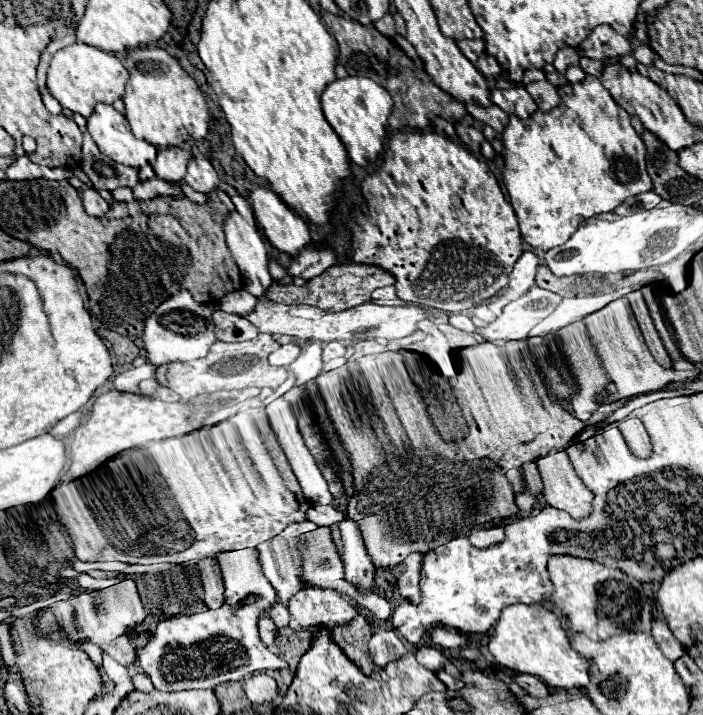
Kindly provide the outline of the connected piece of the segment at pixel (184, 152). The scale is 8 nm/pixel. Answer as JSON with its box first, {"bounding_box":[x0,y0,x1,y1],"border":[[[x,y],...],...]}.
{"bounding_box":[153,148,191,182],"border":[[[159,148],[153,170],[161,180],[179,182],[187,172],[189,156],[191,152],[187,148]]]}

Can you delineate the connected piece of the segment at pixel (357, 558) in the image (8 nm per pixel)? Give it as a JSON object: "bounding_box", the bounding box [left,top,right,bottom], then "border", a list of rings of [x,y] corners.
{"bounding_box":[339,518,375,588],"border":[[[345,518],[339,522],[343,538],[343,562],[345,562],[345,580],[351,580],[357,588],[373,588],[375,584],[375,566],[365,552],[365,542],[357,522]]]}

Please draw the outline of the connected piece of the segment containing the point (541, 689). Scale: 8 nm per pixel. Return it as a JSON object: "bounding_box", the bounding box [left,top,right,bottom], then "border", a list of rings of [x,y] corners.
{"bounding_box":[515,674,549,698],"border":[[[517,674],[515,676],[515,682],[531,696],[535,698],[545,698],[549,696],[549,688],[537,678],[537,676],[531,676],[531,674]]]}

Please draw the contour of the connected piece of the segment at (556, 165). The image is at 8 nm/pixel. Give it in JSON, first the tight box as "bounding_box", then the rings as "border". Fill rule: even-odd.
{"bounding_box":[503,76,651,250],"border":[[[585,76],[583,82],[563,84],[559,88],[559,96],[561,106],[551,112],[537,110],[527,120],[509,116],[509,124],[503,132],[503,182],[519,220],[521,236],[537,250],[549,250],[565,244],[577,230],[579,220],[613,212],[613,208],[617,208],[625,198],[651,190],[651,180],[645,170],[645,144],[633,130],[629,114],[611,98],[599,78]]]}

